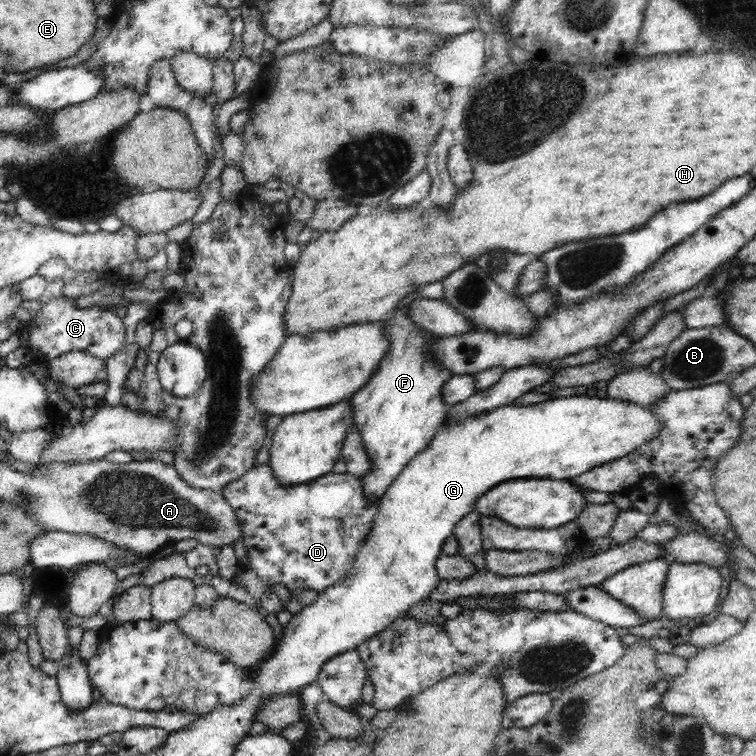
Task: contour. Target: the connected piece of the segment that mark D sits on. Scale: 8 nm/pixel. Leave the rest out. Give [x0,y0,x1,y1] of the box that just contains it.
[220,463,380,592]

